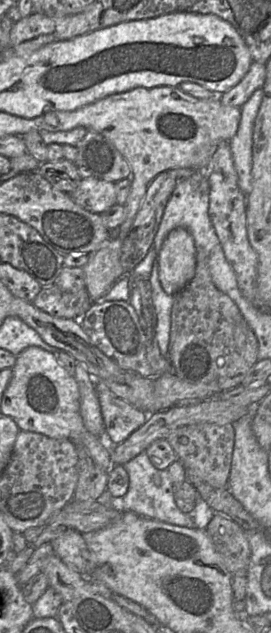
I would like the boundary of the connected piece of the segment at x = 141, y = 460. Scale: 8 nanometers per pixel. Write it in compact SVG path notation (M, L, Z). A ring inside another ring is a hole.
M146 451L141 452L123 466L129 475L129 488L127 493L122 497L125 511L131 511L137 515L173 525L190 528L207 528L209 515L204 517L191 517L177 507L175 503L176 487L171 481L168 470L159 470L154 467ZM154 475L161 477L161 484L158 486L153 482Z

